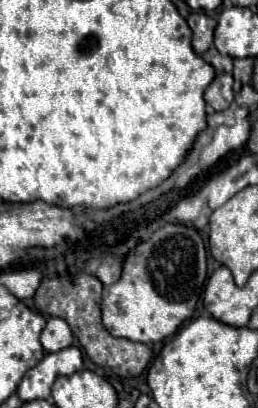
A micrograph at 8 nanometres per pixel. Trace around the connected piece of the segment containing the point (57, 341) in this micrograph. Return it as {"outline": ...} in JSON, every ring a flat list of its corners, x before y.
{"outline":[[50,317,48,319,48,325,44,327,42,331,42,347,48,351,48,353,56,353,60,349,66,349,72,345,74,337,72,337,72,331,68,327,68,323,60,317]]}

